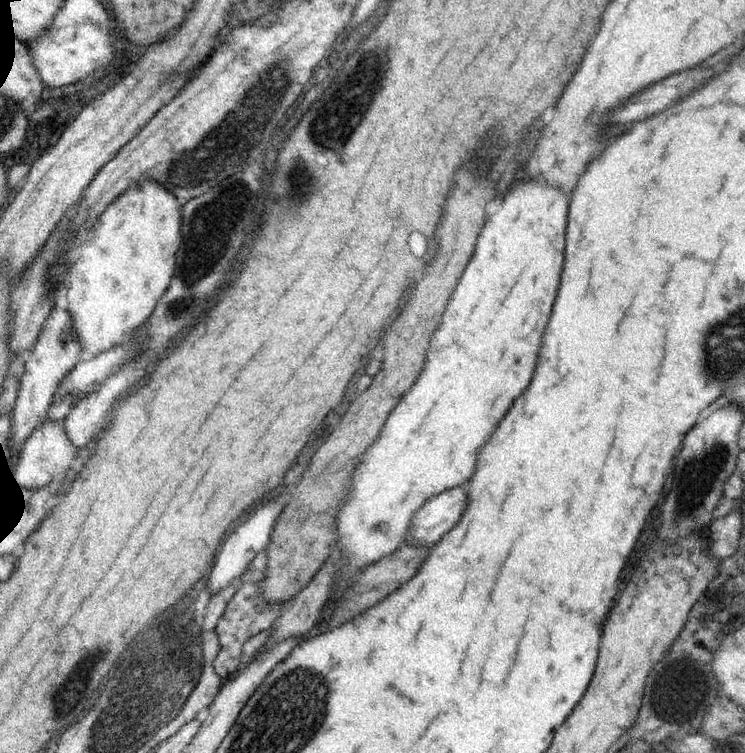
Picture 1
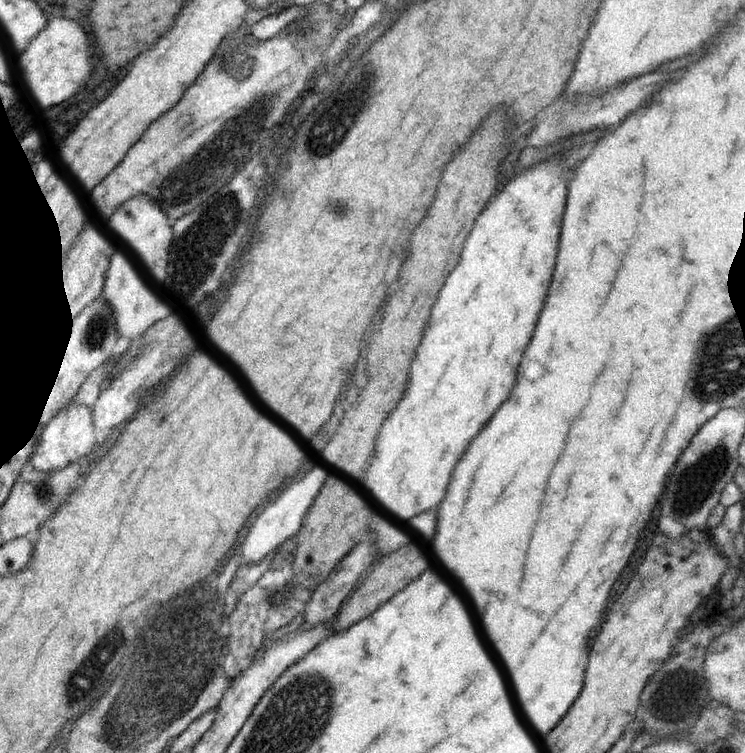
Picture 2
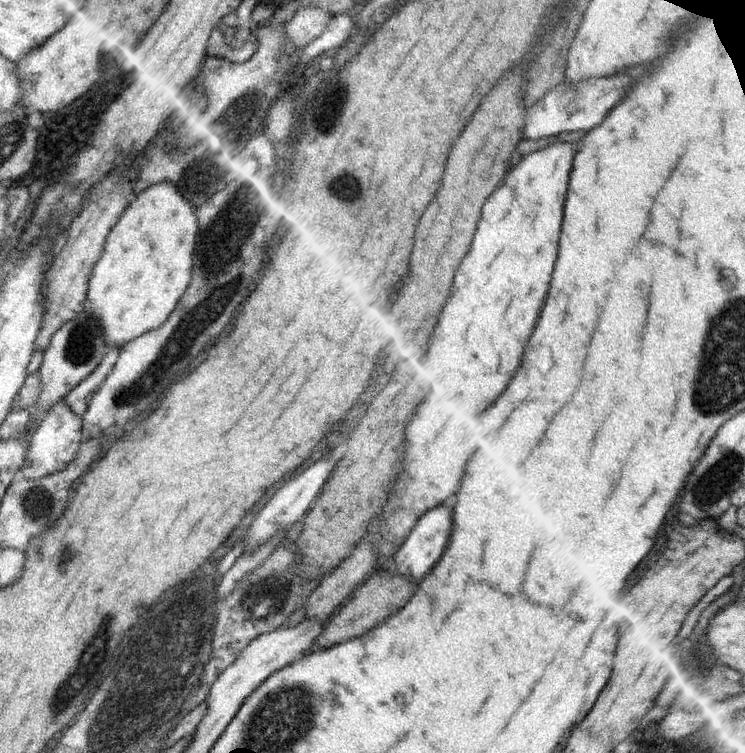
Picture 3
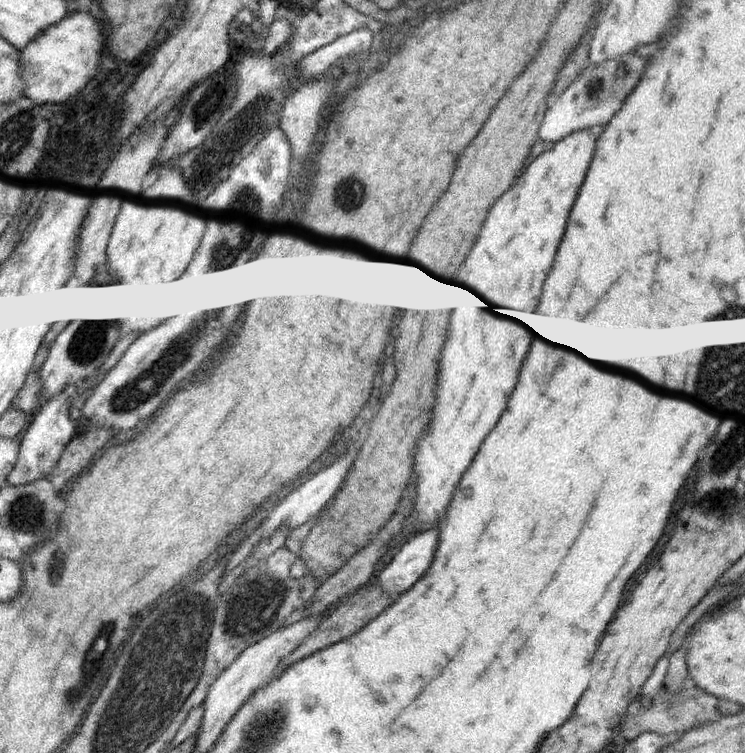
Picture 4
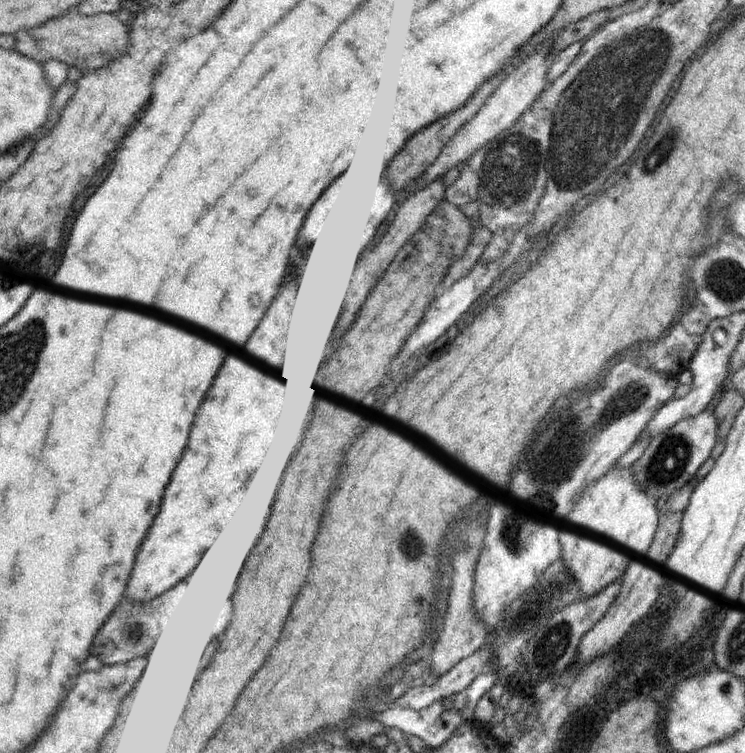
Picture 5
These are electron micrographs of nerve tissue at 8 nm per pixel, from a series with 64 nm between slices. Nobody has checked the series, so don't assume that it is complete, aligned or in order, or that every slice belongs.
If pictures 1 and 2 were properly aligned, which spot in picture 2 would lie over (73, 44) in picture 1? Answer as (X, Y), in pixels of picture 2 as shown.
(56, 70)

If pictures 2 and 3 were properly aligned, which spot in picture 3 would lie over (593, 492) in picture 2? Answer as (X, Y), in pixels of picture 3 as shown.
(606, 492)

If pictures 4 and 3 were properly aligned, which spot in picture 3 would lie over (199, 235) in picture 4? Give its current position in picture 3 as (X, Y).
(188, 273)

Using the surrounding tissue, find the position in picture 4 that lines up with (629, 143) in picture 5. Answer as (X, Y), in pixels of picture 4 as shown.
(131, 645)

